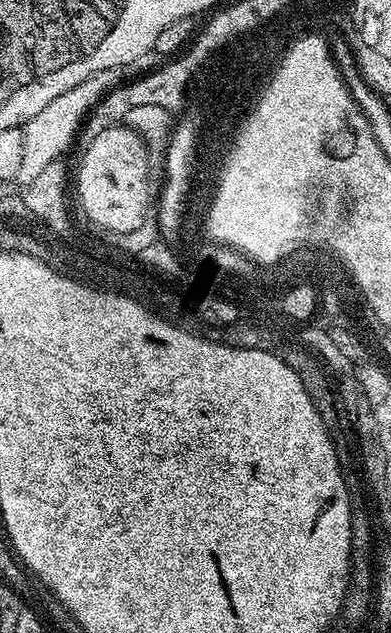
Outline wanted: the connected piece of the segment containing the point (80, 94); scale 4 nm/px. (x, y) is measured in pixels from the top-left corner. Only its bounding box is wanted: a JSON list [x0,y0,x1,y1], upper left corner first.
[16,52,159,186]

